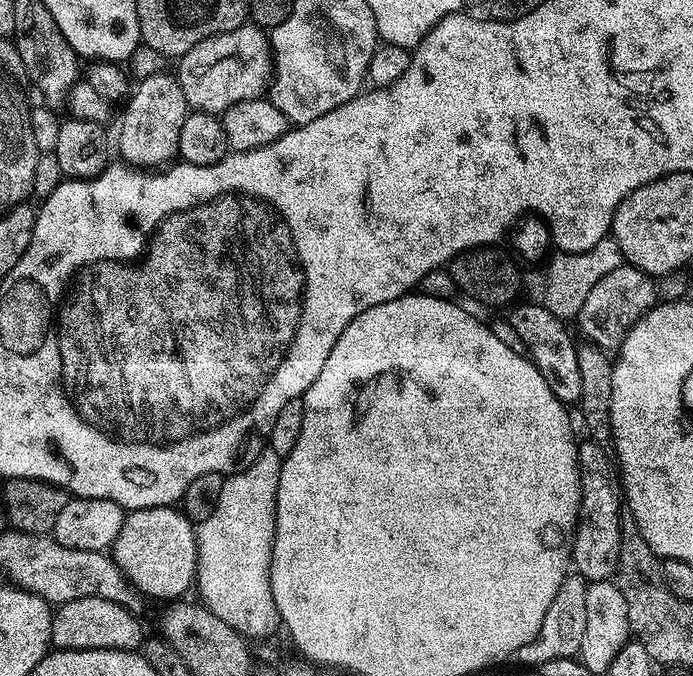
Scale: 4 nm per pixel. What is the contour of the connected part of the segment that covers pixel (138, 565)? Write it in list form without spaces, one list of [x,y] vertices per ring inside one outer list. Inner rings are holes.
[[[172,506],[129,511],[114,543],[114,561],[137,593],[145,592],[163,602],[175,601],[193,587],[196,578],[194,524],[183,511]]]

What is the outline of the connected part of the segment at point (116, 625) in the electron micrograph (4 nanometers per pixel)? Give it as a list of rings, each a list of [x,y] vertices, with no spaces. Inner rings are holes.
[[[74,599],[59,605],[52,615],[51,645],[58,650],[116,648],[137,651],[144,642],[142,628],[132,612],[108,599]]]

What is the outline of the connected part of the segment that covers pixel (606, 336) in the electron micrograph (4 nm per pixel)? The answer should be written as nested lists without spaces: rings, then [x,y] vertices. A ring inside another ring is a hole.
[[[624,262],[606,274],[600,281],[594,284],[594,288],[585,296],[581,310],[578,315],[580,328],[585,332],[587,339],[593,344],[597,344],[605,350],[619,349],[620,344],[626,338],[626,334],[635,326],[636,321],[642,319],[651,308],[655,308],[658,303],[657,281],[652,276],[638,268],[633,268],[631,264]]]

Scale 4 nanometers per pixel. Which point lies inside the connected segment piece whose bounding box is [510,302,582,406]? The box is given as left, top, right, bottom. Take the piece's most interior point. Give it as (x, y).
(550, 347)

